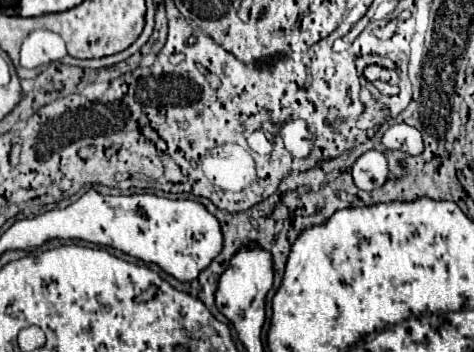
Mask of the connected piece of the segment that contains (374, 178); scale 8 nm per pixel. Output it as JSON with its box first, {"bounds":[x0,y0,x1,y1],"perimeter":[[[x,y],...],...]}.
{"bounds":[352,148,388,190],"perimeter":[[[376,148],[362,154],[352,166],[354,184],[360,190],[376,190],[388,178],[388,164],[386,160],[376,160]]]}

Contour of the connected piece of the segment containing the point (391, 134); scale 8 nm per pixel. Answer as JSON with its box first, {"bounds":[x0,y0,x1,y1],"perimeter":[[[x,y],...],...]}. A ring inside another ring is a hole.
{"bounds":[382,124,422,154],"perimeter":[[[394,124],[390,126],[382,136],[384,148],[400,148],[408,154],[420,154],[422,152],[422,136],[418,130],[414,130],[408,124]]]}

